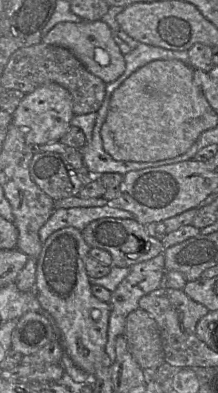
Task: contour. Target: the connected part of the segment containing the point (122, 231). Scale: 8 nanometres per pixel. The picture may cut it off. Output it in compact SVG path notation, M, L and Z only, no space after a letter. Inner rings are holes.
M100 218L89 223L82 231L85 242L94 248L108 251L112 256L112 266L131 267L164 253L161 240L150 236L143 224L135 219Z

